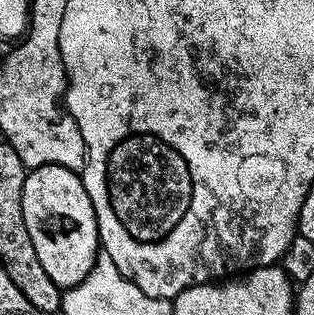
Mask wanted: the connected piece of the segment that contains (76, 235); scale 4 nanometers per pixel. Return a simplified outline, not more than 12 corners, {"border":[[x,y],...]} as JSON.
{"border":[[35,167],[22,212],[44,273],[83,282],[100,252],[82,176]]}

